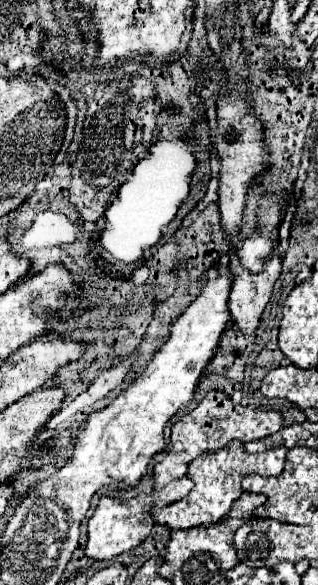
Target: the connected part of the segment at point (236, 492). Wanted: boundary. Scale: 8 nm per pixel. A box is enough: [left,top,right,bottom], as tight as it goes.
[153,440,287,530]

